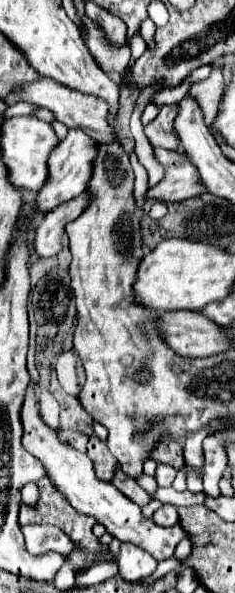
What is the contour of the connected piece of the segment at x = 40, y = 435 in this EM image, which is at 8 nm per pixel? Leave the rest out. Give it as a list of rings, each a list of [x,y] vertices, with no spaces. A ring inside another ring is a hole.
[[[32,383],[28,387],[28,393],[26,393],[26,401],[24,401],[24,407],[22,407],[22,425],[24,425],[24,437],[22,437],[22,445],[36,457],[44,463],[46,471],[48,471],[48,477],[50,481],[64,493],[64,497],[84,515],[92,515],[98,523],[102,523],[106,527],[108,533],[112,533],[116,539],[120,541],[128,541],[128,543],[134,543],[142,549],[146,549],[156,561],[162,561],[162,559],[168,559],[174,555],[176,545],[187,536],[184,529],[179,523],[171,527],[162,527],[156,525],[152,519],[146,519],[140,511],[140,507],[136,503],[132,503],[124,493],[120,493],[112,483],[106,483],[106,481],[100,481],[94,473],[94,467],[92,467],[92,461],[72,449],[70,445],[64,445],[60,439],[58,439],[58,433],[50,427],[46,427],[38,415],[38,409],[36,409],[36,399],[34,399],[34,389],[32,389]]]

